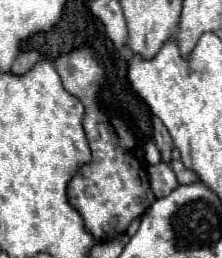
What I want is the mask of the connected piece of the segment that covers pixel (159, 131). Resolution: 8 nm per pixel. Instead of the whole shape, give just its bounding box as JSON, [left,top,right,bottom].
[153,117,173,165]

